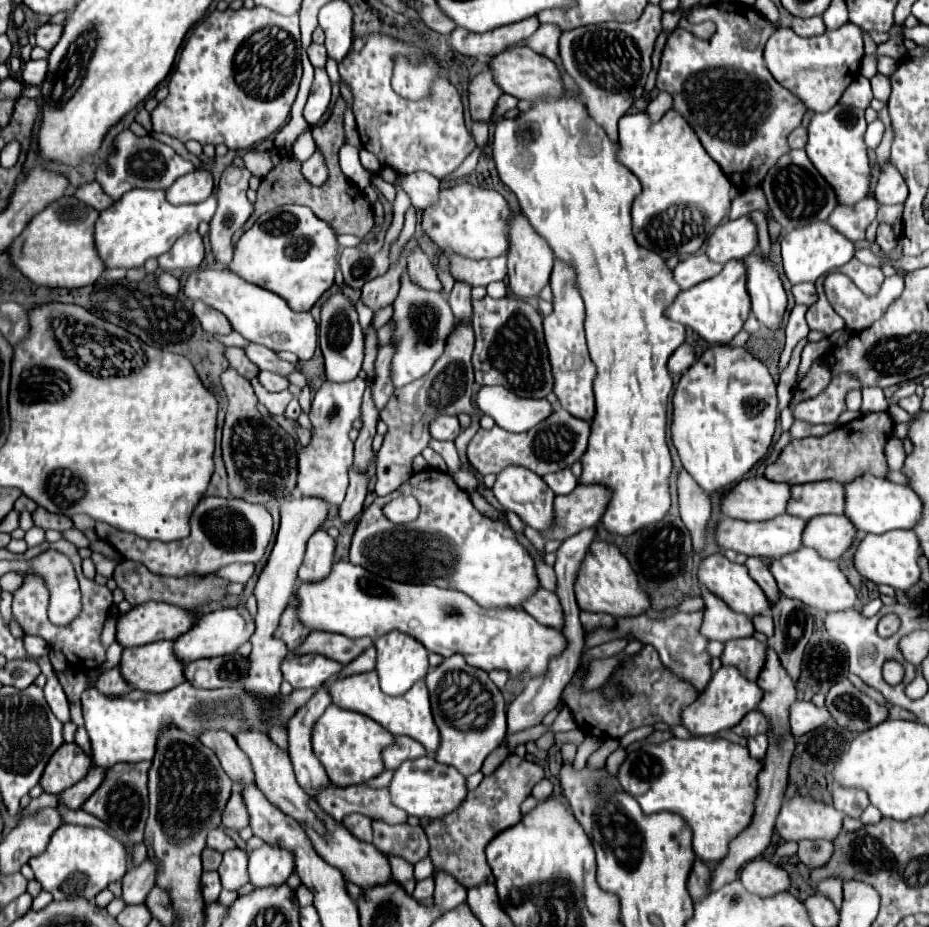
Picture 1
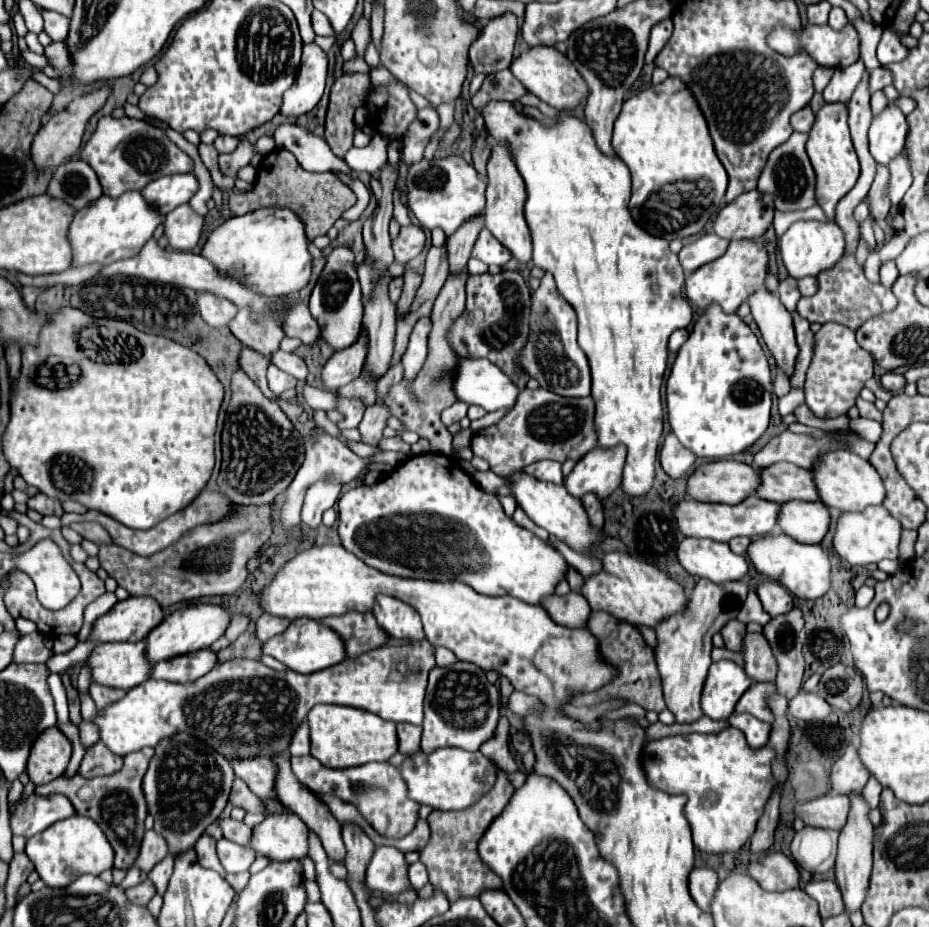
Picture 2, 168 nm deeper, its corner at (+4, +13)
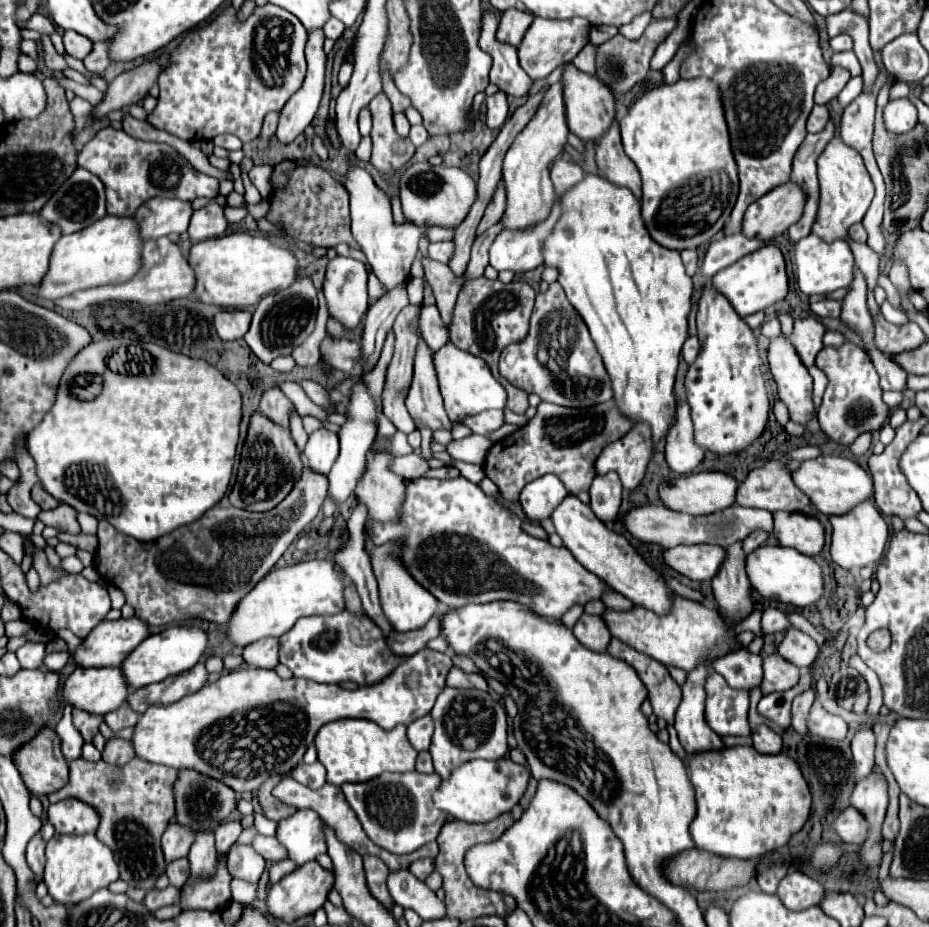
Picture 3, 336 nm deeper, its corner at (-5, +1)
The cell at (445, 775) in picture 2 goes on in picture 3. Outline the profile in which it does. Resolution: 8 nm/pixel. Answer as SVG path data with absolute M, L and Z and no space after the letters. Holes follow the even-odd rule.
M504 757L498 761L474 759L454 769L448 781L442 781L438 793L434 793L434 805L452 817L468 823L486 823L502 813L512 811L512 807L522 799L530 781L530 769L518 765L512 759Z

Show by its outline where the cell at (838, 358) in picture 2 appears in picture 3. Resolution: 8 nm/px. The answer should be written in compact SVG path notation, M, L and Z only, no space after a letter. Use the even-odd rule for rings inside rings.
M844 343L842 347L824 347L816 365L828 375L828 387L824 391L822 405L816 413L820 429L840 445L852 445L862 433L874 433L888 423L890 407L882 401L882 389L878 385L878 373L868 357L868 353L856 343Z

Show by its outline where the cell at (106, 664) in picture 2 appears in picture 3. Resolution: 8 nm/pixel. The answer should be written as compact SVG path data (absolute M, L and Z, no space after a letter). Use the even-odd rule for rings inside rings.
M76 667L62 685L62 699L72 709L82 709L92 715L116 711L128 699L128 685L118 667L82 669Z

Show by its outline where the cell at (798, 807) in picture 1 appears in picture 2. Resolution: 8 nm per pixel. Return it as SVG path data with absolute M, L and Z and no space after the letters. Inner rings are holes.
M823 795L807 803L797 803L793 811L795 811L795 817L801 817L805 825L839 831L847 821L847 797Z

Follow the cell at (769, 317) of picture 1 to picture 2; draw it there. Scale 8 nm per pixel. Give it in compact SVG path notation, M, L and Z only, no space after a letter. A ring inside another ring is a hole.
M765 287L757 289L747 301L751 305L751 315L765 339L765 345L775 357L777 367L791 377L795 357L799 351L795 343L791 313L783 307L779 295L767 291Z

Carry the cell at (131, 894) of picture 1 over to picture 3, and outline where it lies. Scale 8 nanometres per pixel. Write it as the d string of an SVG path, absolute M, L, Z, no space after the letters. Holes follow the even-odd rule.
M170 823L162 835L162 849L166 861L186 857L194 843L194 831L180 823Z

